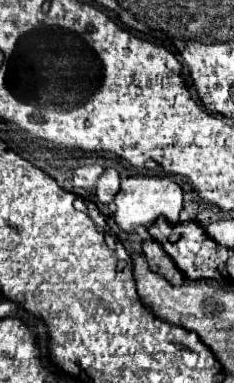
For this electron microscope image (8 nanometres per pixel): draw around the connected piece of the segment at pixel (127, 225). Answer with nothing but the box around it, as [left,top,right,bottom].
[114,178,182,232]

